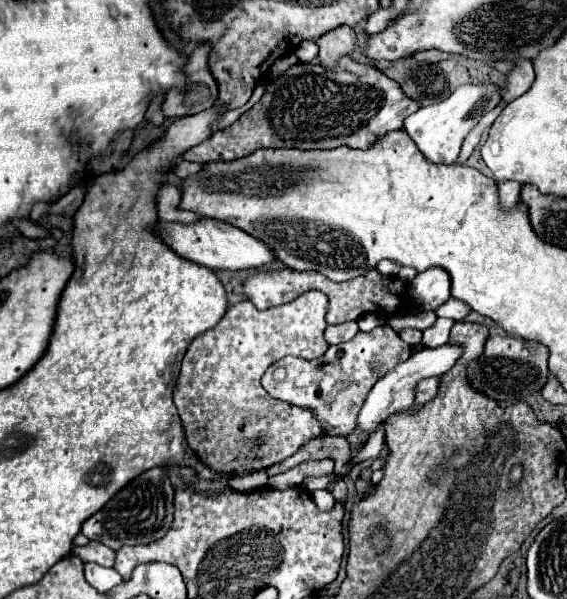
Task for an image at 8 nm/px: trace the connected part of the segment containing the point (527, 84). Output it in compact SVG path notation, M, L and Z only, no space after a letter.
M523 60L515 66L515 70L507 76L507 84L503 88L503 100L511 102L517 96L521 96L523 92L527 92L533 84L535 76L533 76L533 64L529 60Z

